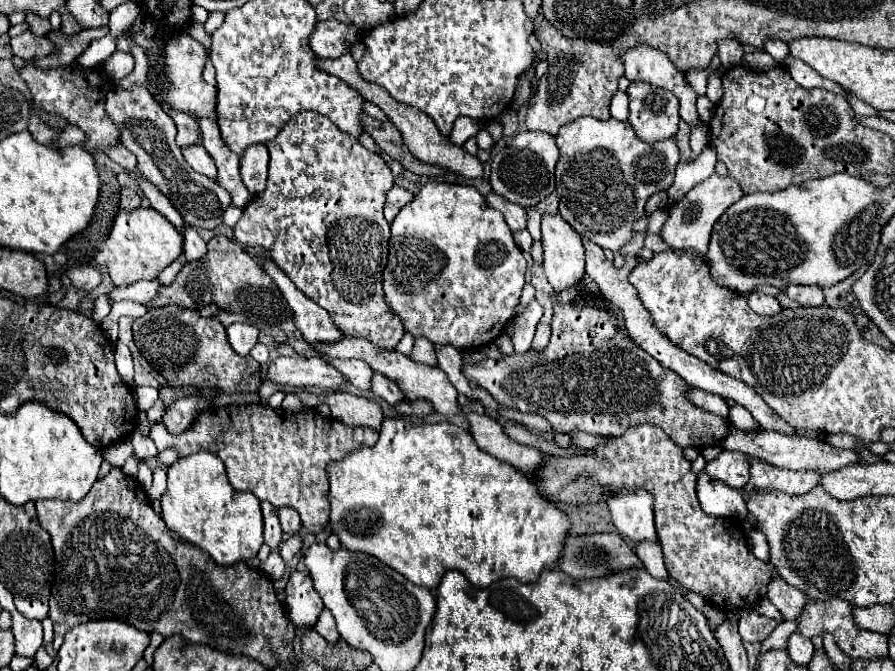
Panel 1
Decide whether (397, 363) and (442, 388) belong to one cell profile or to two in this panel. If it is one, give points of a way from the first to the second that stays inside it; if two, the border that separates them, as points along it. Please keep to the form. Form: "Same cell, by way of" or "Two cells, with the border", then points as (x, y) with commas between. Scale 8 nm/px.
Same cell, by way of (416, 385)

